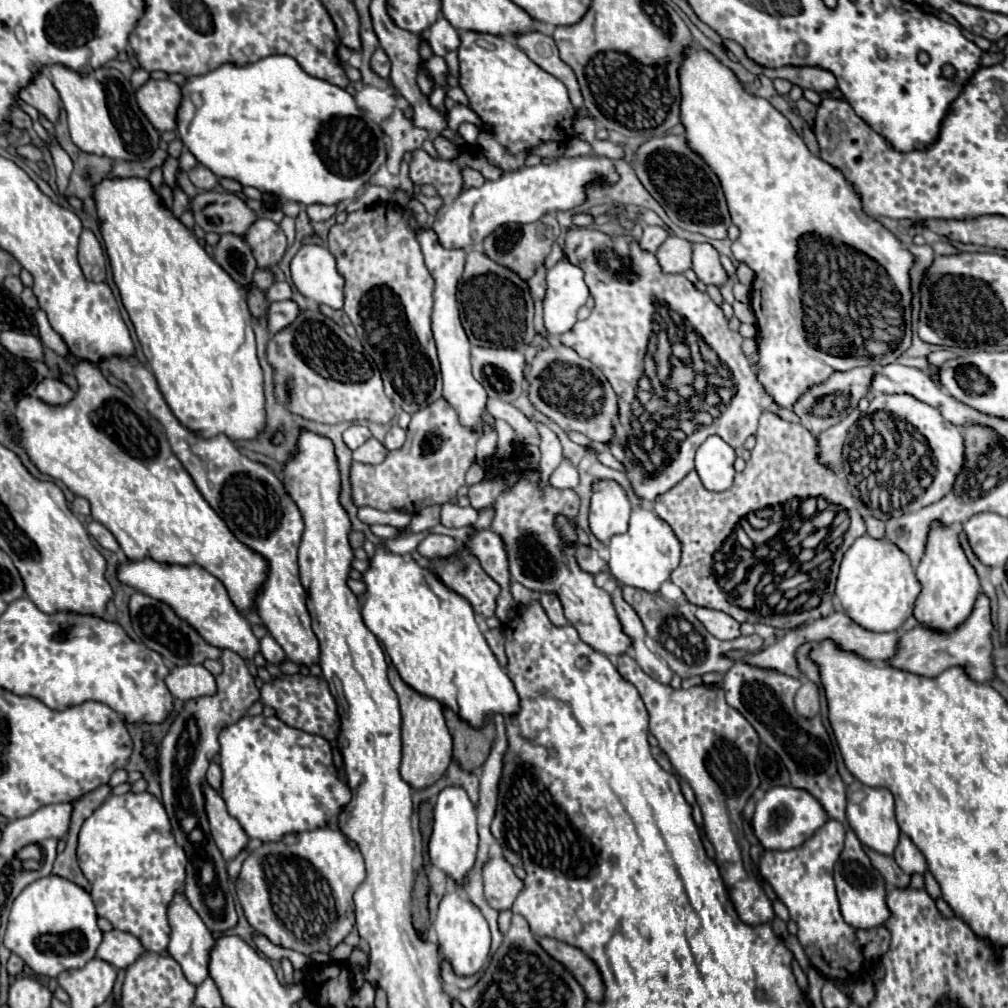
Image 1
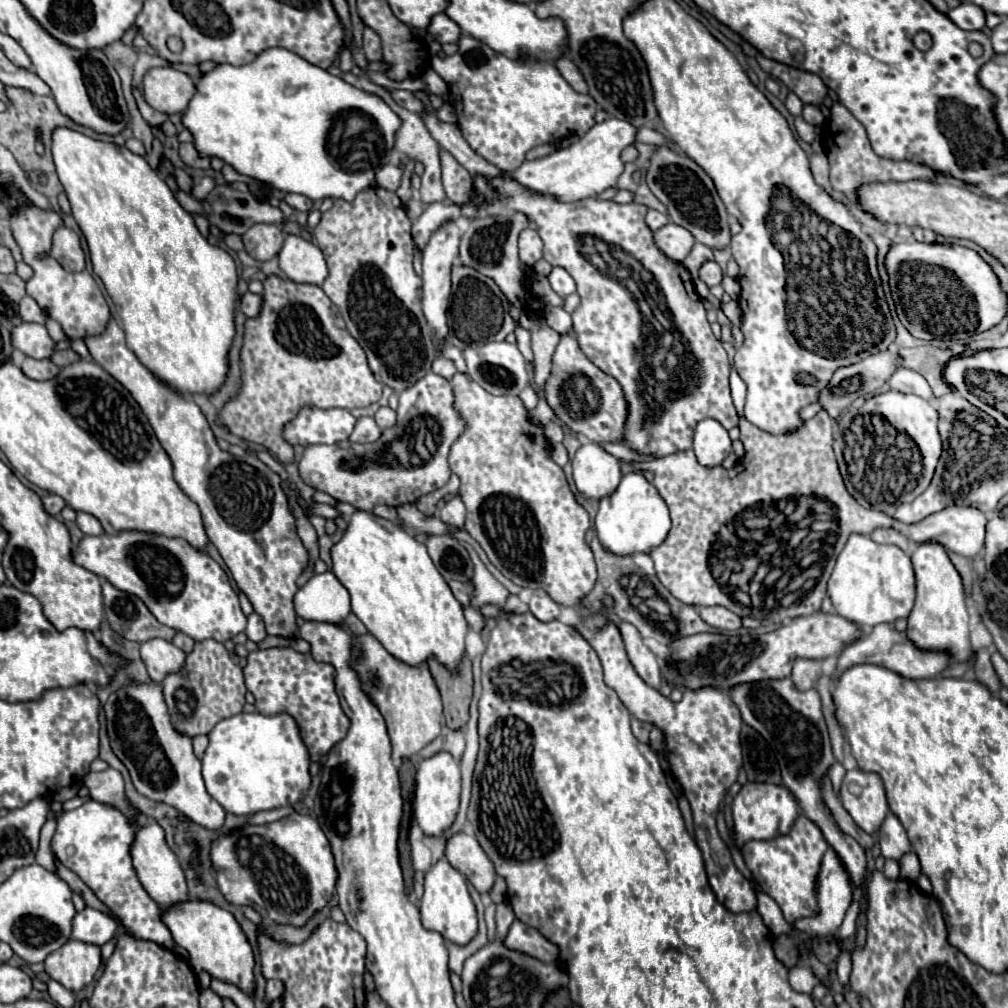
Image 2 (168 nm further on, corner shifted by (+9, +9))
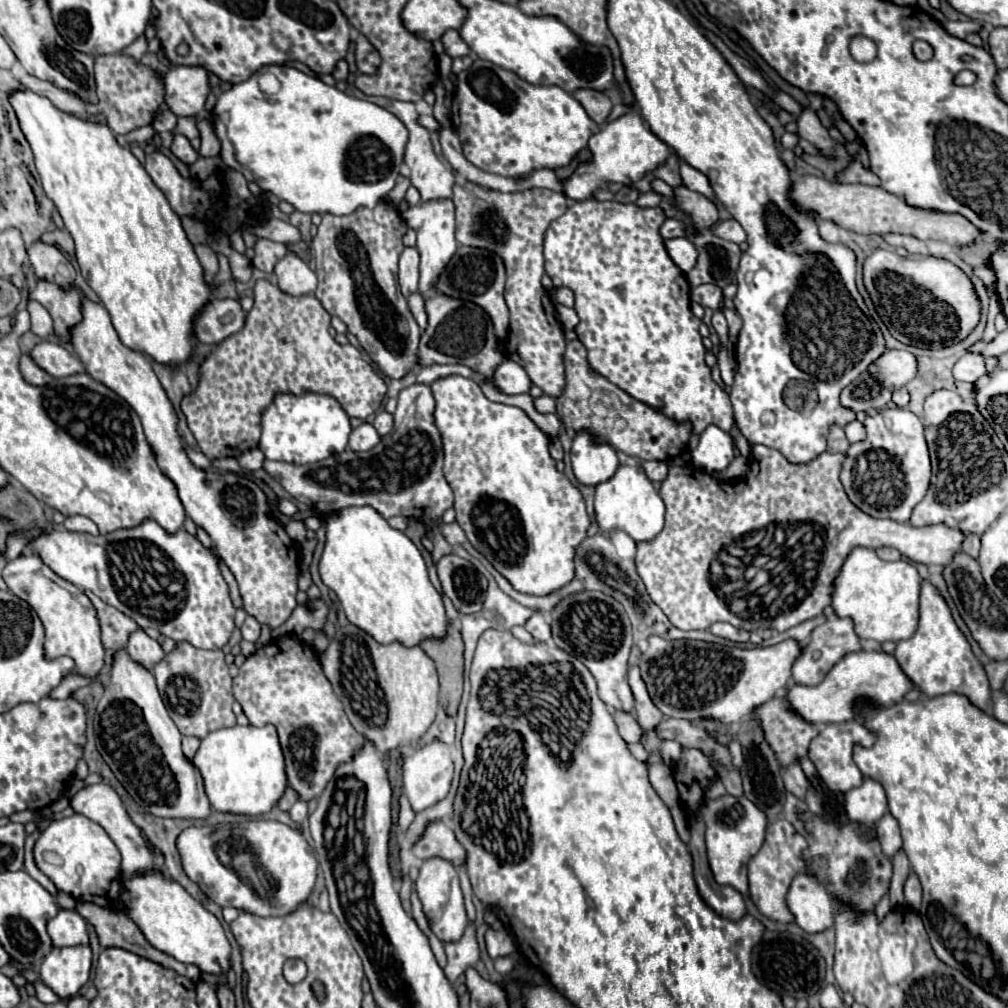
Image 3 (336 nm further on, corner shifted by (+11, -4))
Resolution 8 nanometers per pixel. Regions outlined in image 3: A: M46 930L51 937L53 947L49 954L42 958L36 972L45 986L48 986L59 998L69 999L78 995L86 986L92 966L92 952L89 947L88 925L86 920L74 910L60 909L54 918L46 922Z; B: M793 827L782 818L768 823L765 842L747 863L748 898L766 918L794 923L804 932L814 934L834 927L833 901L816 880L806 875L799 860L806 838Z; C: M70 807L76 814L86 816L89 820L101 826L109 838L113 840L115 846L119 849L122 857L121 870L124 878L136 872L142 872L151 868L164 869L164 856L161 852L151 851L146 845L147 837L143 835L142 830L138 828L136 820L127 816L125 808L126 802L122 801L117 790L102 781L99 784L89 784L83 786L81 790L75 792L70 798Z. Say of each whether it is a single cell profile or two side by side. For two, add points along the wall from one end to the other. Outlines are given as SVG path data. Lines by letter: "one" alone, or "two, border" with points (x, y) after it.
A: two, border (87, 945), (85, 943), (77, 943), (75, 945), (54, 947)
B: two, border (803, 871), (797, 873), (792, 878), (785, 891), (785, 907), (794, 922)
C: one

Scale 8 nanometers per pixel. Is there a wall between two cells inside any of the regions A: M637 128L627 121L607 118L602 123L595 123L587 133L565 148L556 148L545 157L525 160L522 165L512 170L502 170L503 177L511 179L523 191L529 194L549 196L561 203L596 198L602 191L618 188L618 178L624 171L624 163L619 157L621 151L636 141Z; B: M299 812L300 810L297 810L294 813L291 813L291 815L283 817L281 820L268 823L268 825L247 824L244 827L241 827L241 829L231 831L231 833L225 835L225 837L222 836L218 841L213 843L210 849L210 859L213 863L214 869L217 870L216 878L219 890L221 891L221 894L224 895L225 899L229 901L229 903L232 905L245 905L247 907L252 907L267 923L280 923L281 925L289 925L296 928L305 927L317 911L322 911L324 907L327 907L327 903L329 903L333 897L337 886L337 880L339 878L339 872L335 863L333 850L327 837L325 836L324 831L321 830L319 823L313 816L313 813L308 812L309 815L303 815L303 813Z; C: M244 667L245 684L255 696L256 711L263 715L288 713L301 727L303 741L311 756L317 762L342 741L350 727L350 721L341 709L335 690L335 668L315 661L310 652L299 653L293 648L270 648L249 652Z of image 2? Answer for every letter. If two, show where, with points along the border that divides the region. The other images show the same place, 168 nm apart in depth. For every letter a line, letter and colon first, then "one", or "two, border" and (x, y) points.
A: one
B: one
C: one

